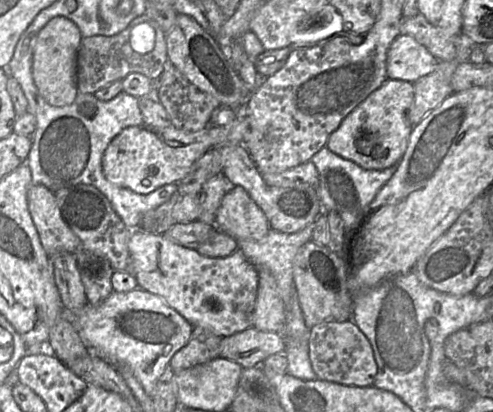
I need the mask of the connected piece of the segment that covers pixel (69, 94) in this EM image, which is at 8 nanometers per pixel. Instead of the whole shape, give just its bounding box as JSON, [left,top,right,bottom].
[32,17,82,106]

